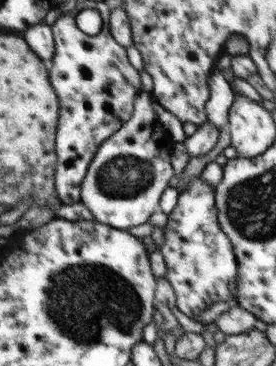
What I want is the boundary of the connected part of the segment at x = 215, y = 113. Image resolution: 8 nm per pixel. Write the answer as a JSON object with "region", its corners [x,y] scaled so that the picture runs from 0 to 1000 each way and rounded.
{"region":[[[786,183],[761,202],[754,230],[761,268],[743,284],[750,328],[775,350],[793,350],[830,331],[830,301],[844,281],[841,235]]]}

